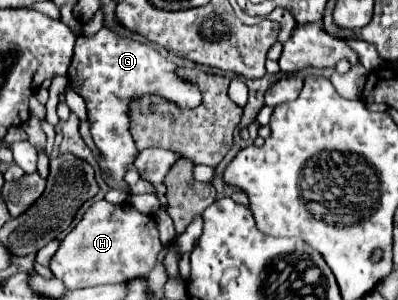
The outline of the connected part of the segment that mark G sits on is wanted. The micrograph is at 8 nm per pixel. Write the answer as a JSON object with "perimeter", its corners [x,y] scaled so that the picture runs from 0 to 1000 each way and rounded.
{"perimeter":[[[251,97],[241,117],[231,123],[196,123],[191,150],[186,150],[186,190],[181,190],[181,217],[171,230],[171,257],[181,263],[186,297],[201,310],[201,277],[206,277],[206,323],[216,330],[216,357],[221,357],[221,403],[226,403],[226,443],[231,463],[241,477],[241,490],[251,497],[251,510],[261,517],[251,537],[251,563],[256,563],[256,597],[266,603],[271,623],[281,630],[307,630],[302,610],[312,603],[317,583],[317,557],[332,550],[347,497],[327,457],[322,437],[322,343],[337,323],[357,323],[357,317],[407,317],[412,330],[437,337],[452,357],[492,357],[503,343],[503,303],[492,283],[452,270],[437,257],[437,230],[442,217],[427,210],[422,197],[412,197],[382,150],[372,143],[352,143],[337,130],[312,130],[286,117],[276,97]]]}

